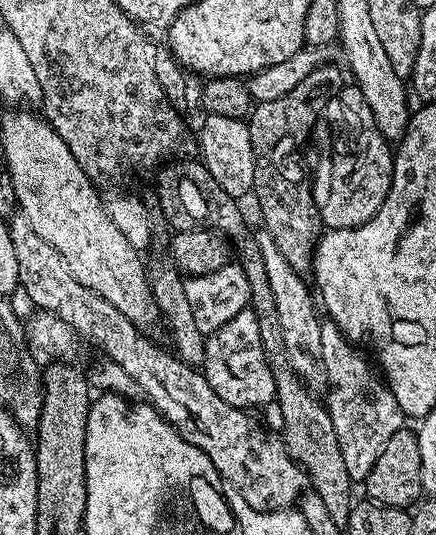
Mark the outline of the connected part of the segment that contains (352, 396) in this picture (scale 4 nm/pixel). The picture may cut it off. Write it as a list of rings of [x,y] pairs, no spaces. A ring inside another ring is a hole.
[[[333,321],[323,322],[321,328],[321,356],[327,373],[325,405],[333,420],[333,432],[337,432],[337,444],[341,444],[341,460],[345,460],[345,472],[349,472],[352,483],[366,483],[373,464],[393,432],[404,429],[405,415],[397,404],[380,371],[362,354],[356,343],[349,341],[341,328]]]

